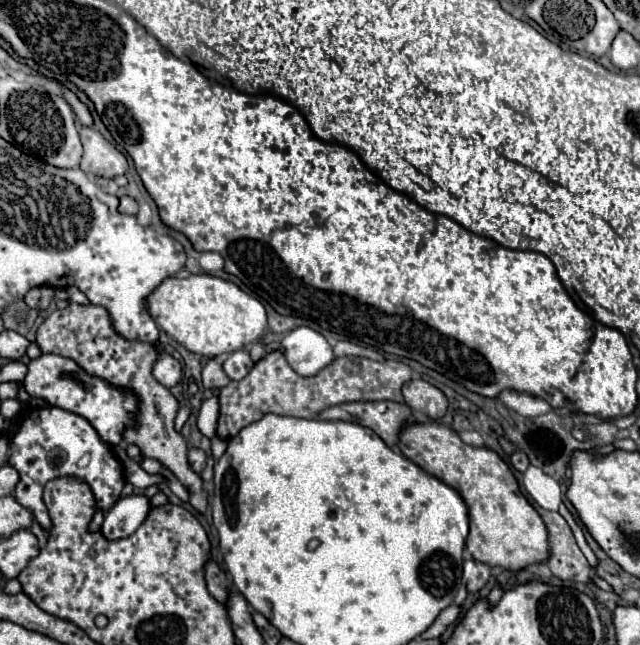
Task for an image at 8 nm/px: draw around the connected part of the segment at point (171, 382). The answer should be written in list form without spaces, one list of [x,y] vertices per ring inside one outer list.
[[[162,353],[160,359],[156,361],[154,365],[154,377],[158,383],[162,383],[164,387],[174,387],[180,383],[180,377],[182,377],[182,369],[180,369],[180,363],[168,355],[168,353]]]

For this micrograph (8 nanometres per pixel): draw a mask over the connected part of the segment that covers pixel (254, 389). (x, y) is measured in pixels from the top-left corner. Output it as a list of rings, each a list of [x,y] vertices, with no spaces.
[[[272,351],[264,359],[260,359],[244,379],[230,381],[226,387],[220,389],[218,437],[230,441],[234,435],[238,435],[240,429],[262,419],[266,413],[316,419],[320,411],[350,401],[402,401],[400,389],[410,379],[412,369],[400,361],[378,363],[364,357],[338,357],[318,375],[300,377],[292,371],[280,351]]]

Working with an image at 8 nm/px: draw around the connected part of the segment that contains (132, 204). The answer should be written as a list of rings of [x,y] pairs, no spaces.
[[[122,195],[122,197],[120,197],[118,211],[120,211],[120,213],[126,213],[126,215],[136,215],[136,213],[138,213],[138,203],[136,203],[132,197]]]

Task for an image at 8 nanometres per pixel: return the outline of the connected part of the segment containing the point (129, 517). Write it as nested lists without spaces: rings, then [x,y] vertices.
[[[130,495],[120,499],[104,517],[100,533],[106,539],[122,539],[132,535],[150,511],[150,501],[144,495]]]

